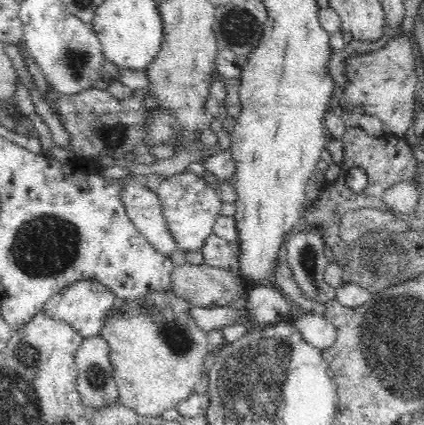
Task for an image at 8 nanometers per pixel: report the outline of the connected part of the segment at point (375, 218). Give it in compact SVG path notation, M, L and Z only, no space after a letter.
M378 209L348 211L340 222L340 237L346 243L353 245L360 235L368 231L385 229L389 217L389 213Z

